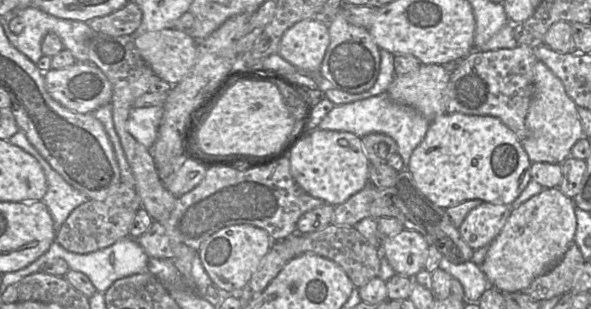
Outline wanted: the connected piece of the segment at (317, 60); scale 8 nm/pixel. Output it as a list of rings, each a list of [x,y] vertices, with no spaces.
[[[305,19],[284,32],[278,54],[298,69],[316,74],[320,72],[329,43],[328,26]]]

